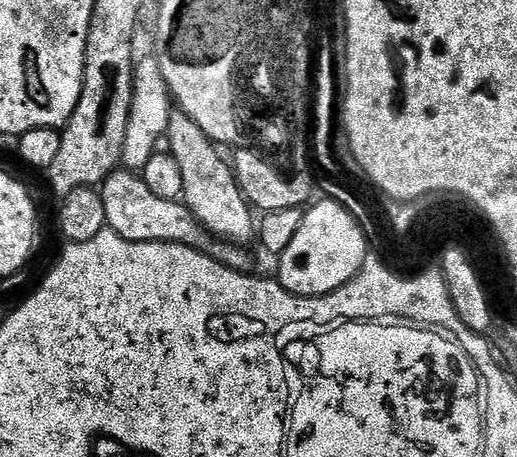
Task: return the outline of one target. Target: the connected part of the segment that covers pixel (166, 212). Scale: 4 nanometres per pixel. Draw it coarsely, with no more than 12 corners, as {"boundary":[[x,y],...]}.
{"boundary":[[125,168],[100,187],[107,227],[133,243],[180,243],[238,273],[247,247],[210,233],[183,201]]}

